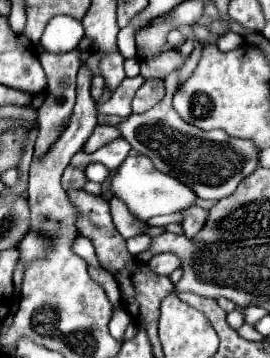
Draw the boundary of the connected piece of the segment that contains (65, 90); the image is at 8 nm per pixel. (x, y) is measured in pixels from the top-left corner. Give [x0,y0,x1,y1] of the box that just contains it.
[35,44,81,156]

